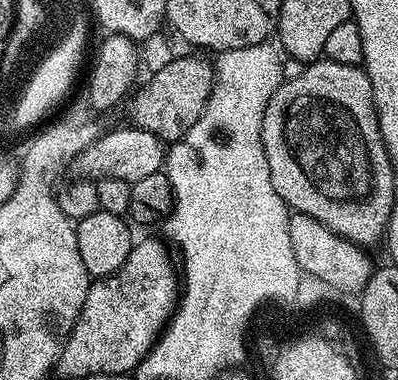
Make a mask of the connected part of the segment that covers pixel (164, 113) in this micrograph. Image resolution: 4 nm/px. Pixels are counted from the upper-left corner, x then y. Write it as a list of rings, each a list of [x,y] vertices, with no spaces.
[[[192,55],[185,59],[175,57],[164,69],[153,74],[140,92],[135,92],[137,95],[132,103],[131,122],[162,140],[181,139],[195,125],[208,104],[213,78],[214,67],[209,60],[207,63],[206,60],[195,59]]]

